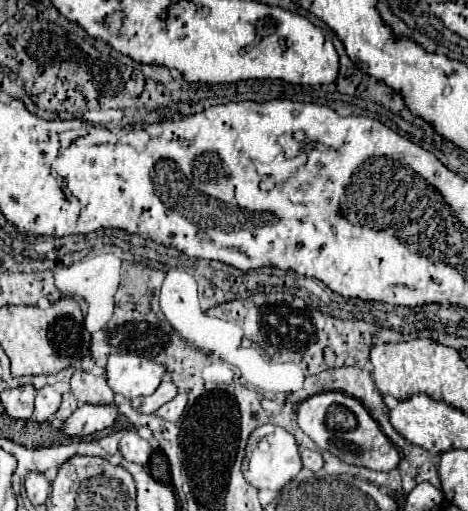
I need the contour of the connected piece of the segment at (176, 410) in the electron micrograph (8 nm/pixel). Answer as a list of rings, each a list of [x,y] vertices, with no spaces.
[[[177,393],[177,397],[175,397],[173,401],[165,403],[163,407],[159,407],[159,409],[155,411],[155,415],[163,417],[163,419],[167,419],[167,421],[175,421],[175,419],[181,417],[185,405],[187,405],[187,393]]]

